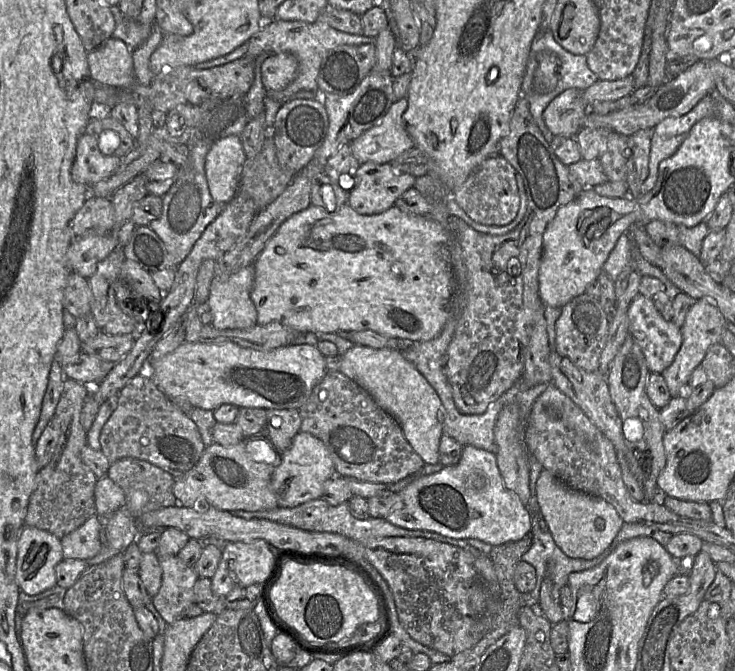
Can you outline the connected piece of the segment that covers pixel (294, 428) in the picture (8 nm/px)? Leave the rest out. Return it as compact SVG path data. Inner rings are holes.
M268 409L267 426L262 431L282 455L300 432L301 416L298 409Z

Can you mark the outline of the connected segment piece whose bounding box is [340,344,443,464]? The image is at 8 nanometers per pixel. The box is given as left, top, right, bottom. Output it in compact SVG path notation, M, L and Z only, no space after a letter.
M354 344L342 355L340 372L364 388L380 408L396 419L406 440L425 464L439 463L442 403L426 378L400 351Z

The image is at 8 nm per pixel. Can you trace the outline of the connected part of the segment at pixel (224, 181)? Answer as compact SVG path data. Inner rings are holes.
M239 136L217 140L205 158L205 175L212 198L221 206L237 193L246 155Z

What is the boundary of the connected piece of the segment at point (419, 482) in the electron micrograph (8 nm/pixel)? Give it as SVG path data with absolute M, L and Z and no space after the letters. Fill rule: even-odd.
M464 446L456 464L415 480L398 494L398 507L385 519L401 528L435 532L454 539L473 538L491 546L519 541L531 530L530 512L518 495L506 488L496 455L474 446Z

